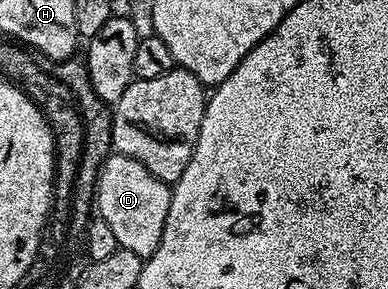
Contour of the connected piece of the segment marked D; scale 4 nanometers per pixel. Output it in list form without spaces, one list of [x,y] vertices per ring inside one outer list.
[[[112,152],[99,172],[93,194],[98,216],[109,225],[118,248],[133,251],[133,255],[149,258],[161,243],[165,227],[165,215],[169,215],[172,186],[157,179],[137,159],[129,159],[124,153]]]

